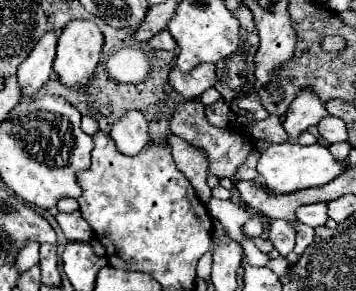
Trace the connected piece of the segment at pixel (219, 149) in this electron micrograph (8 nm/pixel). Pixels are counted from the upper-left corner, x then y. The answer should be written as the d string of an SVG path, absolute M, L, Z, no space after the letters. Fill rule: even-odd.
M184 102L176 108L172 122L170 122L170 130L172 134L184 138L186 142L190 142L192 146L200 146L208 152L210 174L222 178L232 178L236 174L236 168L246 160L248 152L252 150L252 140L248 134L234 130L234 128L214 128L208 124L206 114L204 114L204 104L202 102Z

